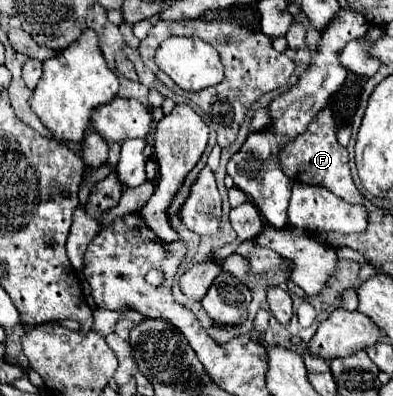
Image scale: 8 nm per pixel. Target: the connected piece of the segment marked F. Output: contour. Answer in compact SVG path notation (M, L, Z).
M325 107L323 113L317 115L317 119L311 123L311 127L307 127L307 131L303 135L297 135L297 139L293 139L285 151L279 155L281 163L283 163L283 171L287 173L289 179L293 181L301 181L307 185L321 185L327 187L329 191L333 191L337 197L345 199L351 205L365 205L365 197L357 191L351 173L349 173L349 159L347 159L347 149L339 147L337 137L335 137L335 121L331 117L331 109Z

